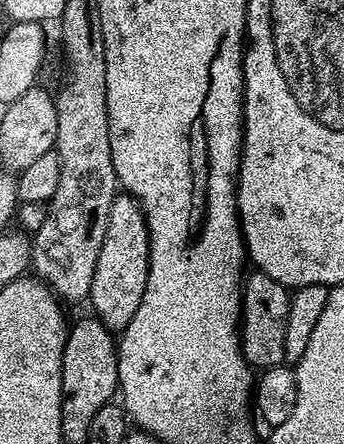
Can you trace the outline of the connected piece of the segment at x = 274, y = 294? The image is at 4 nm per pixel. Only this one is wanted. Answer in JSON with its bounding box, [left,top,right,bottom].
[240,271,291,371]

